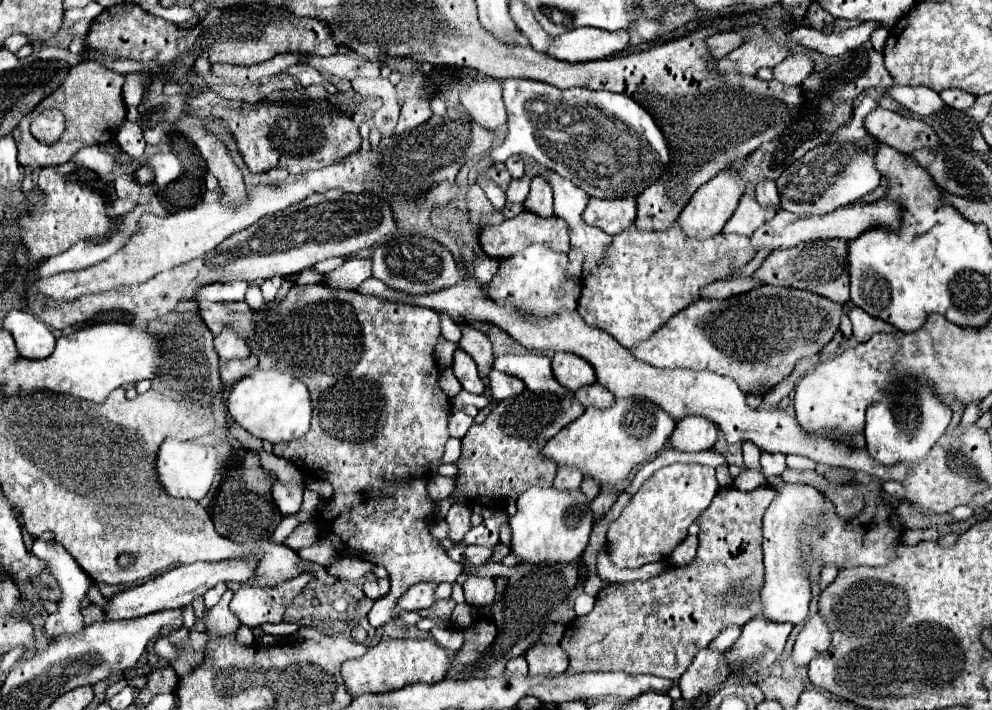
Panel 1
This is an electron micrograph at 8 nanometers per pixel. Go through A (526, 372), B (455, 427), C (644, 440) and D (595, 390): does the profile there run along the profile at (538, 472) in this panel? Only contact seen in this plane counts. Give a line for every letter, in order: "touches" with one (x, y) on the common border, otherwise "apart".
A: touches (547, 391)
B: touches (467, 431)
C: touches (554, 436)
D: touches (579, 401)

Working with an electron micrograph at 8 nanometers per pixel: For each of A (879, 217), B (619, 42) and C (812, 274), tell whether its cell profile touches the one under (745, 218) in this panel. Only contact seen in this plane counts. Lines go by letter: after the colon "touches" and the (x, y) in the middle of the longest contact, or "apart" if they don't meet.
A: touches (764, 223)
B: apart
C: apart

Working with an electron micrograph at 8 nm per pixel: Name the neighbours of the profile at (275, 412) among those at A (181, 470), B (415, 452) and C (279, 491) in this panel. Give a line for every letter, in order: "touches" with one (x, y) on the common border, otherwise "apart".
A: apart
B: touches (309, 396)
C: apart

